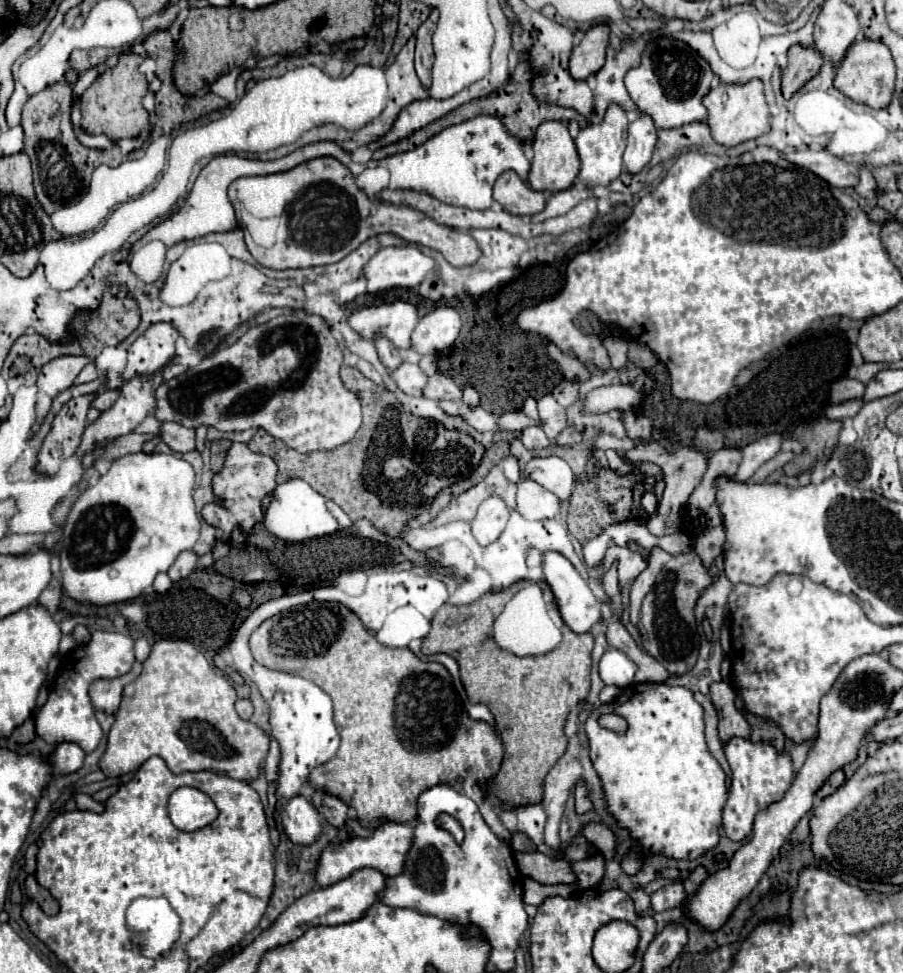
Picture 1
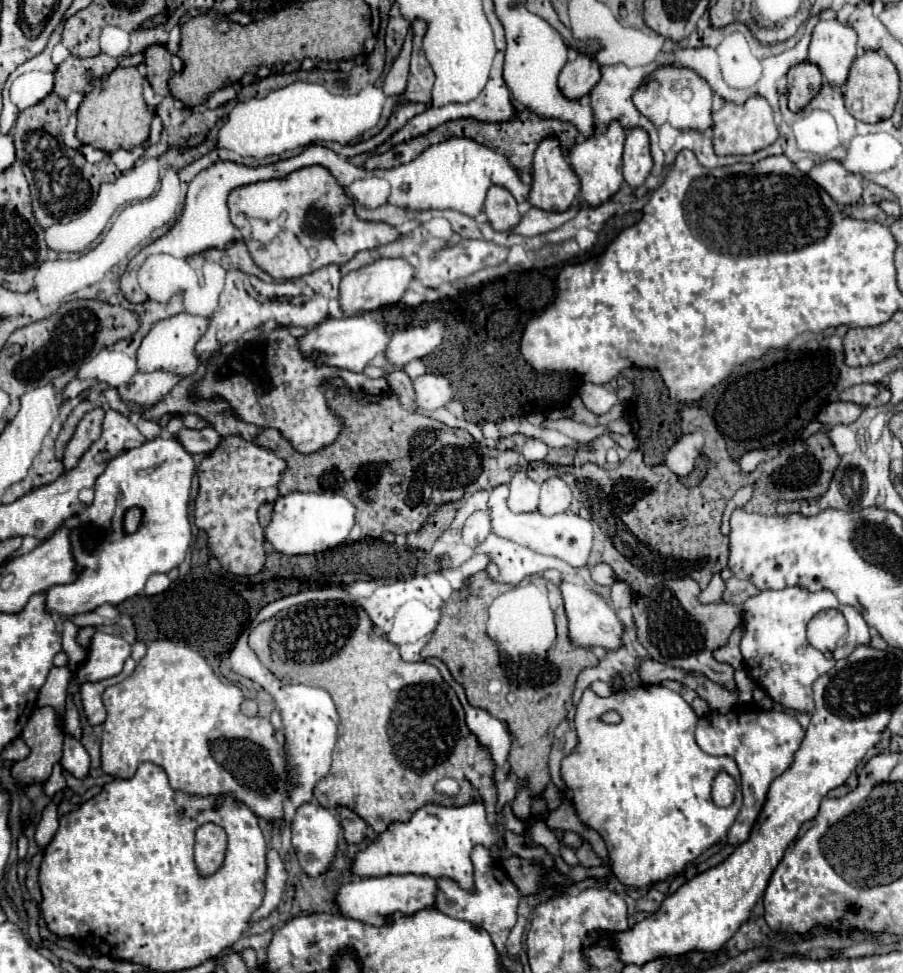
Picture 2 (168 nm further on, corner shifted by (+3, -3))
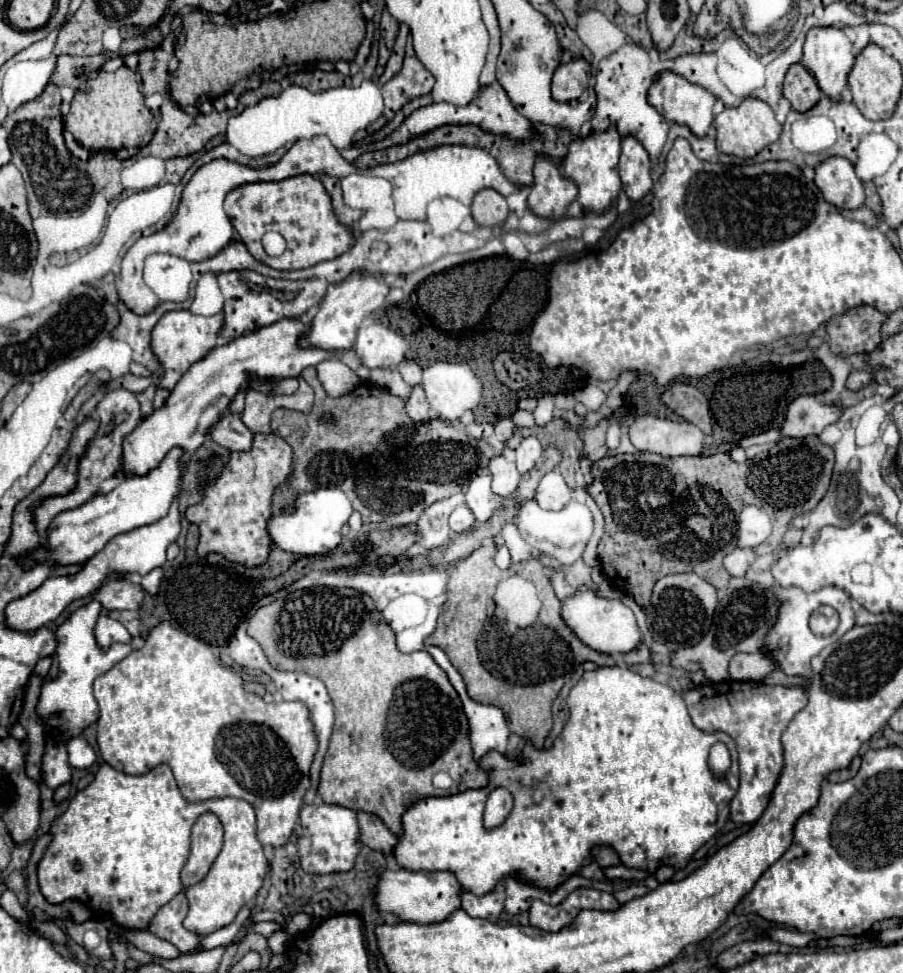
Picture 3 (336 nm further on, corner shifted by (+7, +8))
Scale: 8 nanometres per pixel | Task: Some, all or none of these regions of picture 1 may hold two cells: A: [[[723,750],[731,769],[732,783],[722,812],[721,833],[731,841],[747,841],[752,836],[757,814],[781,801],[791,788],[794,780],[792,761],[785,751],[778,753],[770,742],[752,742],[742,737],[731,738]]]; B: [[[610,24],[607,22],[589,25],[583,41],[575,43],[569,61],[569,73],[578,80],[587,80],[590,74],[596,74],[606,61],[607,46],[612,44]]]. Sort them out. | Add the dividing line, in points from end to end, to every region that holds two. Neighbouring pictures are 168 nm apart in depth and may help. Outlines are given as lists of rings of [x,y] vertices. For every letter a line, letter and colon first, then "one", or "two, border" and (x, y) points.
A: one
B: one

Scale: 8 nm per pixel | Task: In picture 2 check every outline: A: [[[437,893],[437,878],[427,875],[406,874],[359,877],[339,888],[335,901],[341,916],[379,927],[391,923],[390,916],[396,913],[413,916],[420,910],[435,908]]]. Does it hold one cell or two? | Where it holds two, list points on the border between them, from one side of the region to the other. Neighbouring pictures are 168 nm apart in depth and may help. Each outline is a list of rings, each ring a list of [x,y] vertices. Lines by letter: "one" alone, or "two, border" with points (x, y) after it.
A: one

